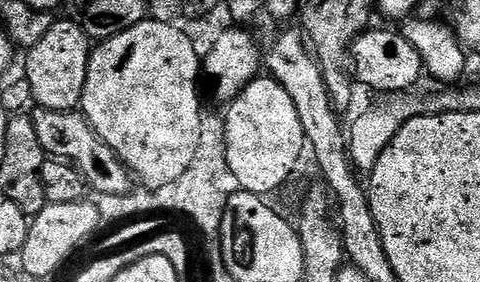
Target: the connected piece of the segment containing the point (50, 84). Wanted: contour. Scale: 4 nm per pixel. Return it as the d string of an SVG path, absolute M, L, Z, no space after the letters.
M54 20L51 31L35 43L33 49L28 50L25 61L25 77L29 80L29 93L37 100L36 104L42 109L51 111L63 111L64 113L74 112L81 104L83 87L87 83L87 67L89 66L89 55L91 52L91 42L89 36L85 34L84 28L73 21Z

